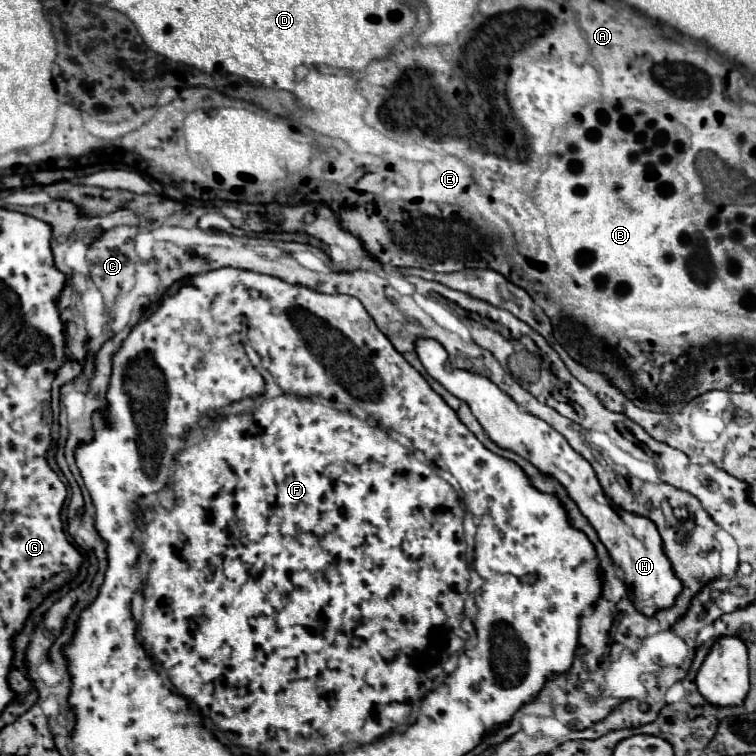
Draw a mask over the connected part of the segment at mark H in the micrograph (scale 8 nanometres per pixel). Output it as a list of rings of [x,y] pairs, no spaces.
[[[419,338],[415,342],[415,352],[429,372],[439,384],[443,384],[451,394],[461,398],[469,404],[473,416],[479,420],[487,436],[501,448],[513,450],[519,456],[531,460],[541,472],[557,478],[569,496],[577,502],[579,510],[589,518],[593,528],[597,530],[601,542],[607,546],[613,562],[621,568],[628,593],[632,598],[635,608],[645,616],[655,616],[659,610],[667,610],[675,604],[675,598],[683,590],[683,582],[675,576],[675,570],[669,558],[663,552],[663,540],[653,520],[641,514],[627,512],[615,506],[603,492],[593,466],[571,448],[563,434],[551,428],[545,420],[525,412],[519,404],[507,396],[497,384],[489,378],[479,376],[469,370],[451,370],[449,356],[445,348],[433,338]]]

